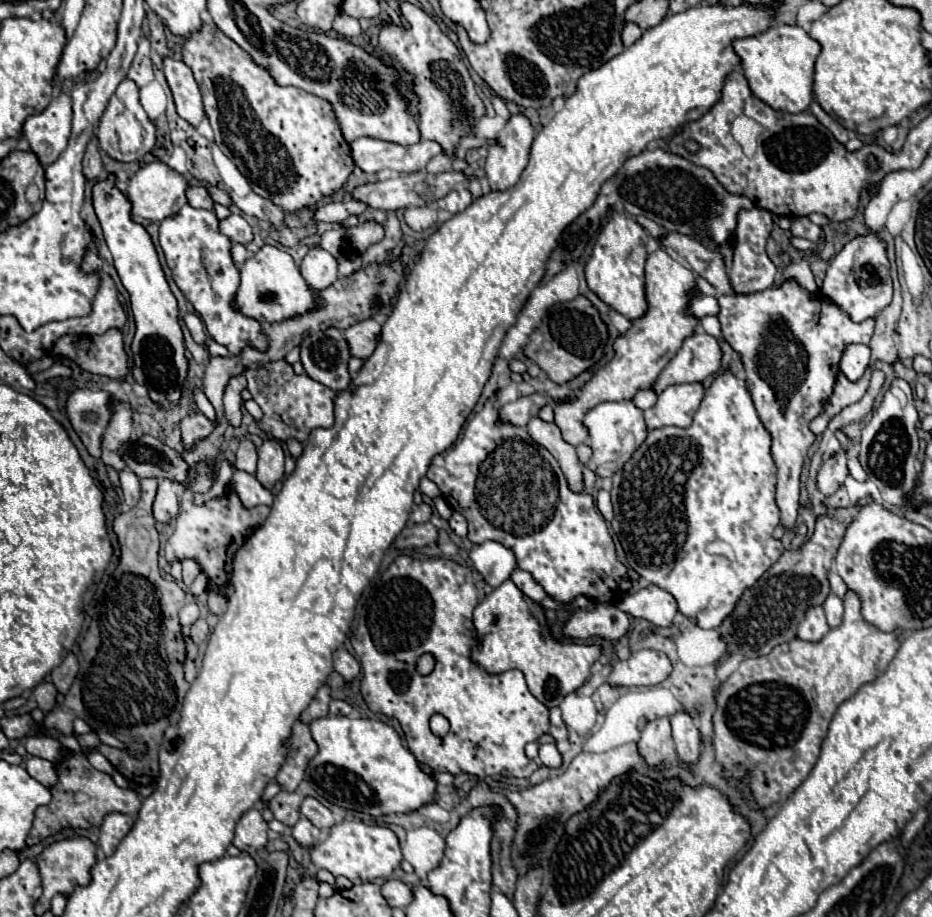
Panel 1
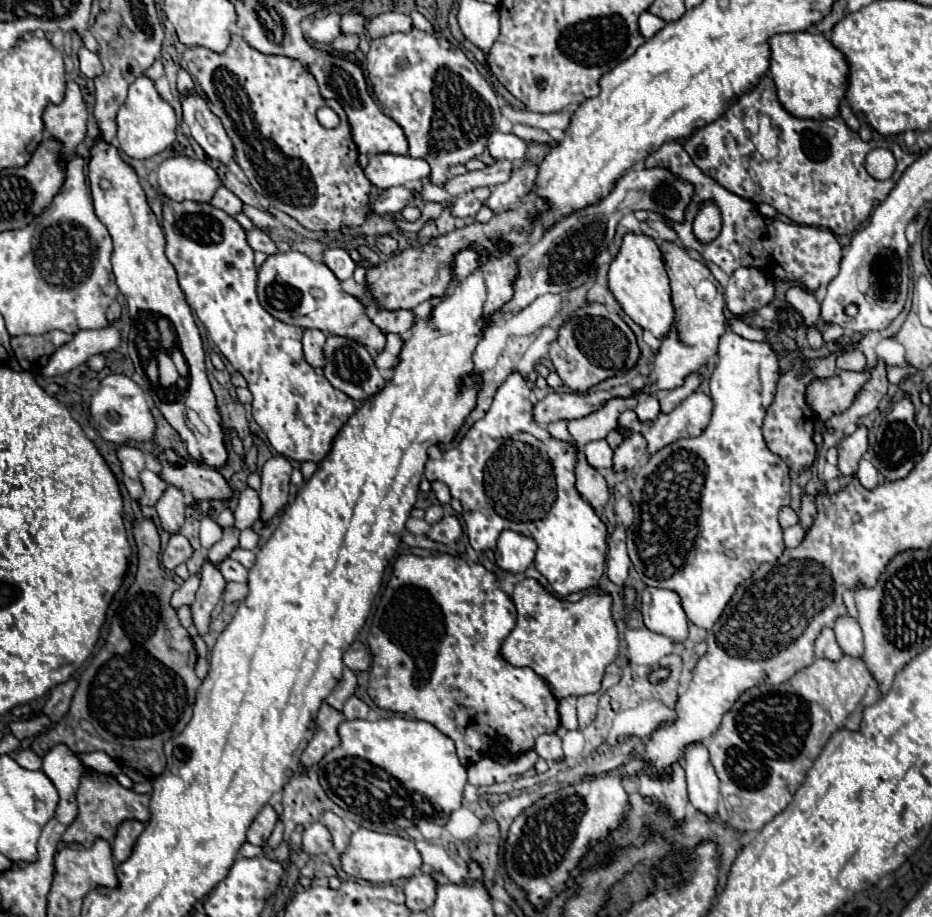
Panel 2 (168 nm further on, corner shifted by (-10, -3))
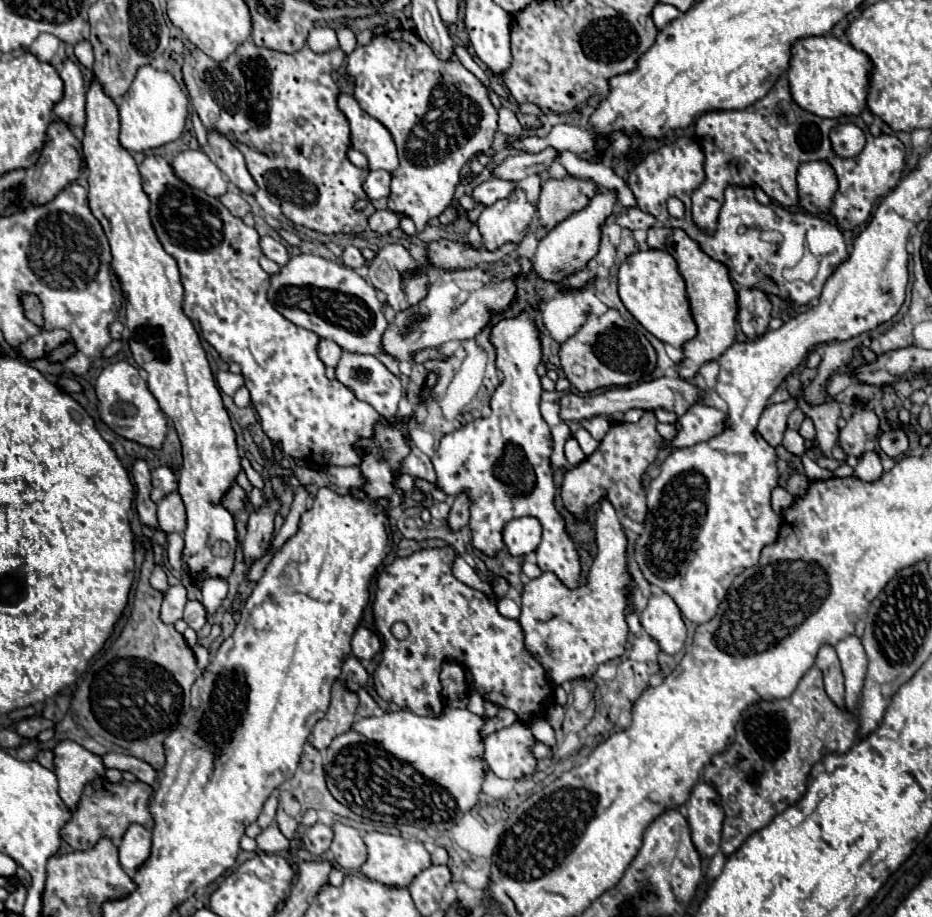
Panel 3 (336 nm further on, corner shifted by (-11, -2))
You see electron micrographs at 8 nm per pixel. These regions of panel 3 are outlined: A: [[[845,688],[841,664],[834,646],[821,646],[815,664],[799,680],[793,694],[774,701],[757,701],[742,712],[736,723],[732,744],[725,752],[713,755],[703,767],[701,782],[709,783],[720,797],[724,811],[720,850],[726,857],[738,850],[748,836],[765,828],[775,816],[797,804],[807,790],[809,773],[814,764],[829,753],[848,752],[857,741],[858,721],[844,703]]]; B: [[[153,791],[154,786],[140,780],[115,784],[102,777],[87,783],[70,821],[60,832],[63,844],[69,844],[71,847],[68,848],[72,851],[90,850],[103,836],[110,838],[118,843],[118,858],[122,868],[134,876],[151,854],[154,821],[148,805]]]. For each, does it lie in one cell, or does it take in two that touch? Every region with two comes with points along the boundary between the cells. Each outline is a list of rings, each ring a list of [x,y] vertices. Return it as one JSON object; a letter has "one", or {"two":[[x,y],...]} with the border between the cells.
{"A":{"two":[[814,664],[821,673],[823,689],[826,695],[839,708],[845,709]]},"B":{"two":[[151,831],[139,823],[133,823],[118,842]]}}

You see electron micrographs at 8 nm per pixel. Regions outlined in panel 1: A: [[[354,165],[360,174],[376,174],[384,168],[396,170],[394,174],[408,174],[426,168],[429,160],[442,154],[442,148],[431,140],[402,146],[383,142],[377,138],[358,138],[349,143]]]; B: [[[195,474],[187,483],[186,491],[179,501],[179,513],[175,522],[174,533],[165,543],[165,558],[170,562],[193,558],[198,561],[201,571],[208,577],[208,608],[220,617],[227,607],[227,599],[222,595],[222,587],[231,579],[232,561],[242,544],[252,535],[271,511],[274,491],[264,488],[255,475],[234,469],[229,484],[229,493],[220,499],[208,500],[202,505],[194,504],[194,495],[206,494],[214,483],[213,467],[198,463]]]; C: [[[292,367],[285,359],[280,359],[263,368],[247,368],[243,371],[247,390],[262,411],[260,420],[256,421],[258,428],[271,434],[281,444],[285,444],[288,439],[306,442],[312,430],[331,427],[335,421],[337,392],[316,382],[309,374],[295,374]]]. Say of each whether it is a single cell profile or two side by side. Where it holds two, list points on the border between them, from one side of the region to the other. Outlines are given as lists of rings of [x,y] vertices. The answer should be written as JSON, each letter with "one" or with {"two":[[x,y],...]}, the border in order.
{"A":"one","B":{"two":[[230,489],[246,508],[259,504],[270,507]]},"C":"one"}

